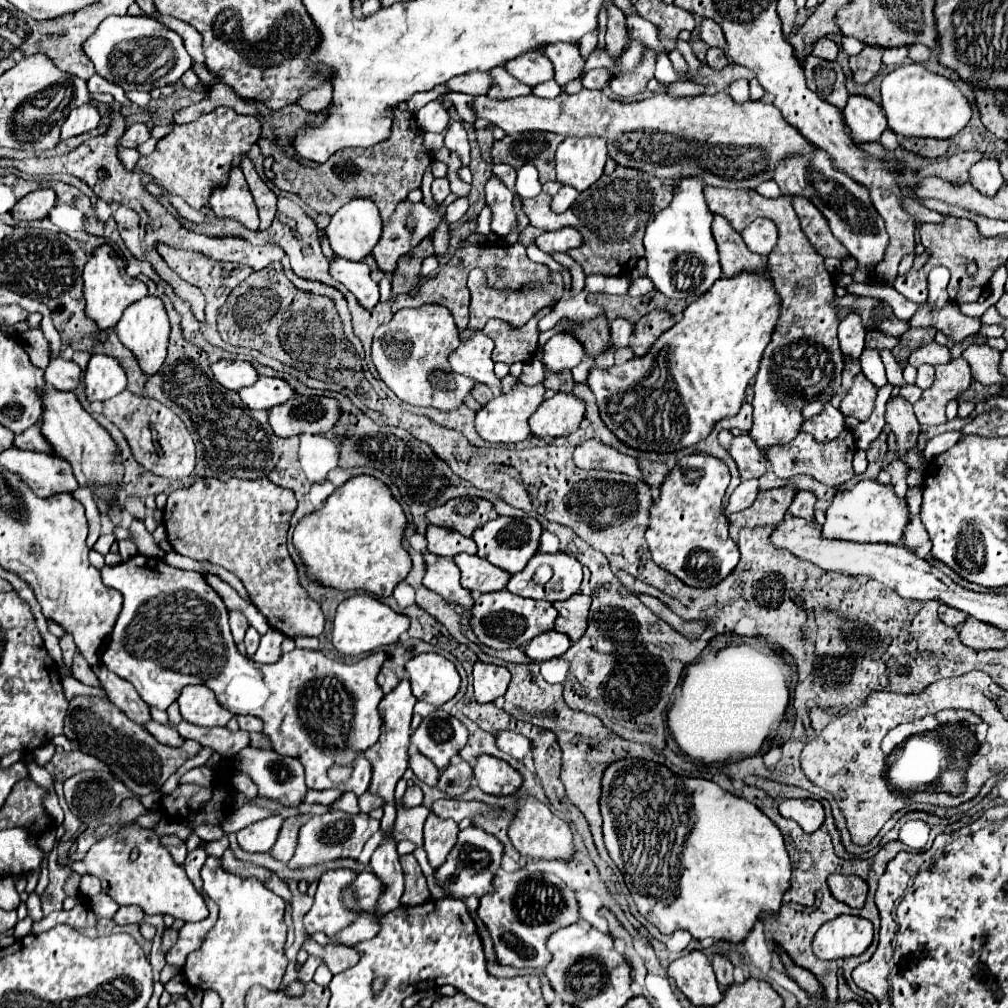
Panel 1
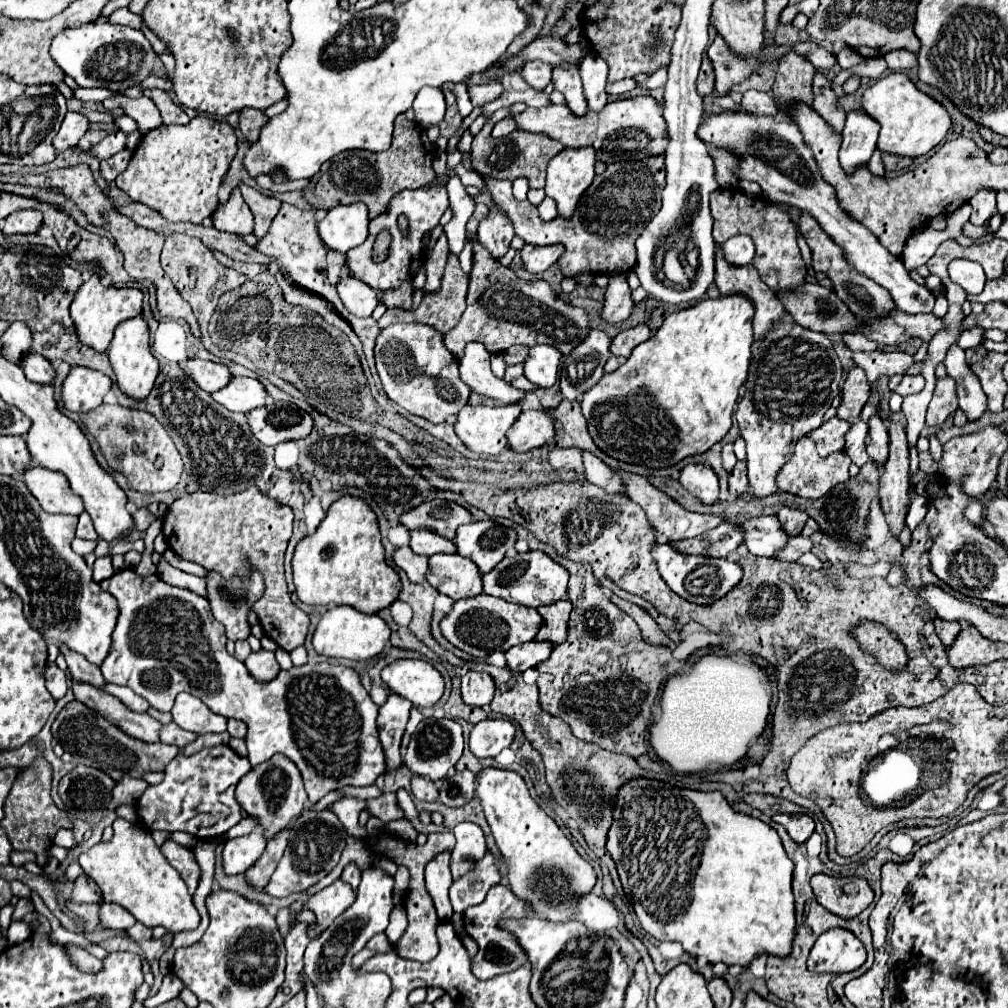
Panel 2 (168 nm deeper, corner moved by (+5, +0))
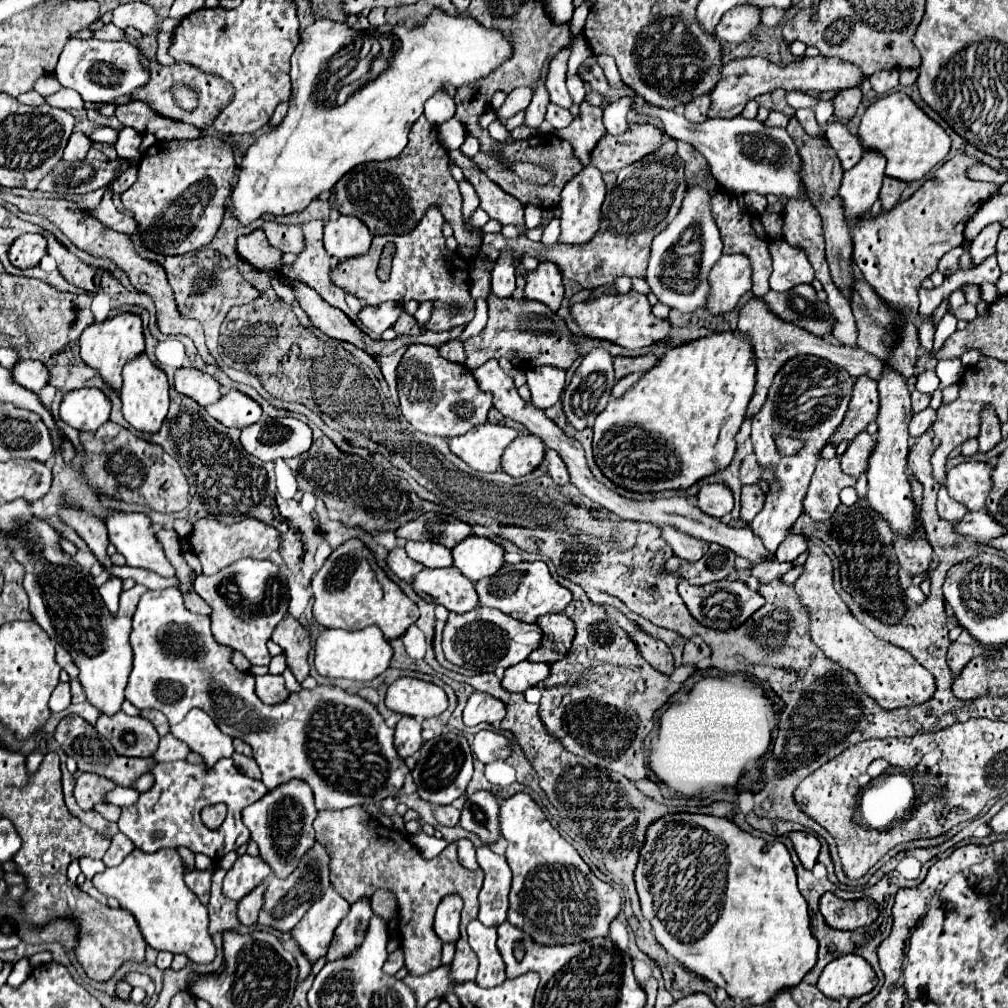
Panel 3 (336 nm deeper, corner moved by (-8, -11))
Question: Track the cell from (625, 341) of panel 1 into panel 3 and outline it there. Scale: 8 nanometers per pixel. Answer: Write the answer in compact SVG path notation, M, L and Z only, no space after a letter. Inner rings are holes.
M593 348L583 362L579 364L579 368L575 370L571 382L565 388L563 394L563 412L567 416L567 422L575 428L575 430L585 430L593 426L593 420L597 414L601 414L609 402L611 396L611 388L615 384L613 378L613 358L607 350L603 348Z

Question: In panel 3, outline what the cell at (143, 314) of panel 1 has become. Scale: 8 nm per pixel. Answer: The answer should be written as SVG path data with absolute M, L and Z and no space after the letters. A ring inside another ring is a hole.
M145 354L137 356L137 360L123 368L123 388L121 388L121 402L123 402L123 418L139 432L155 434L159 432L167 410L169 410L169 382L163 370L159 370Z

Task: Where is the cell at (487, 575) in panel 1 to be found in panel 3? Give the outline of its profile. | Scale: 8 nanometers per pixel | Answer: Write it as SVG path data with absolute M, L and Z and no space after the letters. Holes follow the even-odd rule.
M453 566L441 570L421 570L413 576L411 588L427 602L441 604L449 612L463 614L477 606L477 592L473 592L473 582L465 580L461 572L455 572Z

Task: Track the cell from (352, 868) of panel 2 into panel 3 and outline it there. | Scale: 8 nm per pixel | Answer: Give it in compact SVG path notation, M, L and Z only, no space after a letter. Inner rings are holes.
M359 900L357 904L353 904L349 908L349 914L345 916L345 920L341 920L339 926L335 928L335 938L329 946L325 960L333 962L333 960L351 956L361 946L365 932L369 928L371 916L373 916L373 912L371 912L369 900Z

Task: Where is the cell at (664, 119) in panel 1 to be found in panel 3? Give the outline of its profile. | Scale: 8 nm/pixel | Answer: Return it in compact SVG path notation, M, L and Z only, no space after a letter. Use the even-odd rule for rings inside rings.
M631 124L629 132L621 136L603 136L593 150L591 164L601 172L617 172L653 152L661 142L663 134L655 126Z

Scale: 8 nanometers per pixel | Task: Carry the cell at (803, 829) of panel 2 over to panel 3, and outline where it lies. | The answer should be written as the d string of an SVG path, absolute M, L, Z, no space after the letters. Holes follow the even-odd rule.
M791 832L789 838L791 838L791 844L793 844L803 868L811 870L817 862L817 854L819 854L819 846L821 846L817 836L811 832Z

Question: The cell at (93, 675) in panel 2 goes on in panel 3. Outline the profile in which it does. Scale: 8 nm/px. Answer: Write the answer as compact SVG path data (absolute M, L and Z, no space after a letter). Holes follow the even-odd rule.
M57 644L57 654L55 654L55 662L63 668L63 670L67 670L67 674L71 676L71 678L77 678L77 666L73 664L73 660L71 660L71 656L69 656L69 652L61 646L61 644Z

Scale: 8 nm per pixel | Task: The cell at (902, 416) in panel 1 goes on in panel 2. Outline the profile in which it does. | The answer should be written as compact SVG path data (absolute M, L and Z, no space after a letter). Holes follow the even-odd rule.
M890 421L890 453L880 475L880 505L886 513L886 521L892 533L898 535L904 527L908 505L908 439L906 427L900 421Z

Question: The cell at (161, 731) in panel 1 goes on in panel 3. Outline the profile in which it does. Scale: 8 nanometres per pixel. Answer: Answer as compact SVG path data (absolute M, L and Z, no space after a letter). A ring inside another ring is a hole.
M125 712L117 716L99 716L95 728L113 744L119 756L149 758L157 750L159 734L153 724L141 716L133 718Z

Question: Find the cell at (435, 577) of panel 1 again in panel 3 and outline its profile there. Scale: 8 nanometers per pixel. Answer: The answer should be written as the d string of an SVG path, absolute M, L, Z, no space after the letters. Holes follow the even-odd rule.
M393 548L389 554L387 554L387 558L385 558L385 564L387 564L387 568L397 576L397 578L401 578L401 580L411 580L417 572L421 572L421 564L417 564L415 560L409 560L409 556L405 554L405 550L403 548Z

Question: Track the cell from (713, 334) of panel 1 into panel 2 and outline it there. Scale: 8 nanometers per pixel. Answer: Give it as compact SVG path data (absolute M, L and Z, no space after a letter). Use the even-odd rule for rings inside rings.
M742 293L704 299L694 307L670 313L656 335L638 345L622 367L604 373L604 377L584 393L582 413L588 419L588 431L594 443L610 457L646 467L668 467L688 455L708 451L732 425L738 389L746 381L752 359L752 317L752 301Z

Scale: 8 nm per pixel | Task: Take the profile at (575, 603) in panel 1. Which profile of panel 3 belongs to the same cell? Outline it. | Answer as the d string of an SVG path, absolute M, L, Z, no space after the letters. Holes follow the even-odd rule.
M545 614L539 616L535 622L541 632L541 646L529 654L529 662L545 662L553 664L565 656L571 648L573 640L573 622L565 614Z

